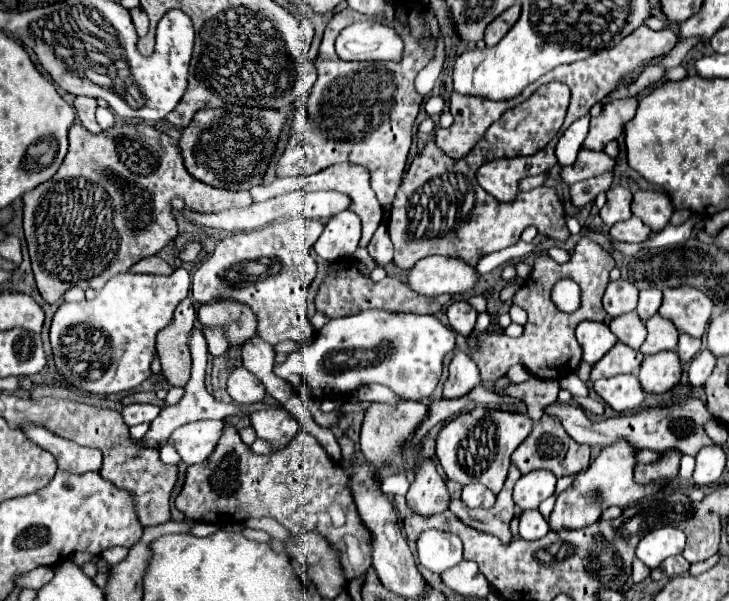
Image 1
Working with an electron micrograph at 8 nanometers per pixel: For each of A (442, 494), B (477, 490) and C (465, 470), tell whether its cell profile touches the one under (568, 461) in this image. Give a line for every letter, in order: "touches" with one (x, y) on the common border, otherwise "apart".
A: apart
B: apart
C: touches (520, 443)

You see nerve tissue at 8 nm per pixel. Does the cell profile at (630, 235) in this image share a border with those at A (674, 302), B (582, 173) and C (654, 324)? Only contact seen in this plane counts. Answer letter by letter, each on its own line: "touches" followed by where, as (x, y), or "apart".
A: apart
B: apart
C: apart

